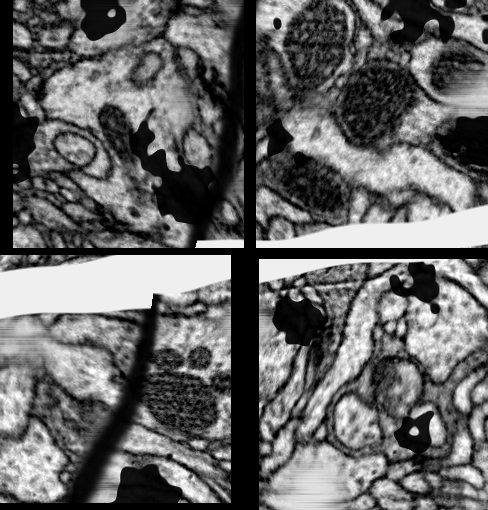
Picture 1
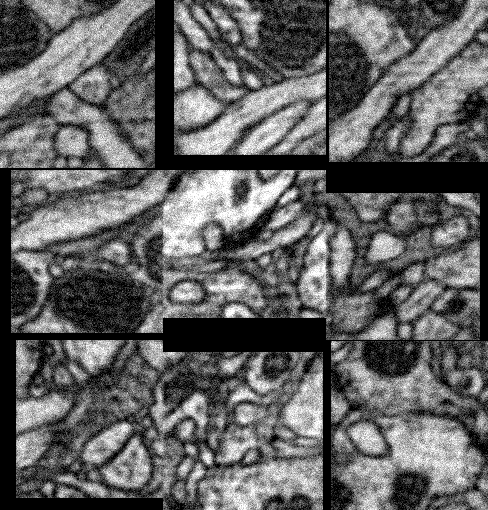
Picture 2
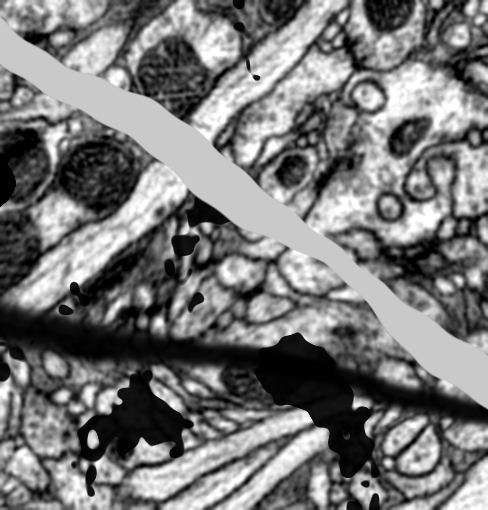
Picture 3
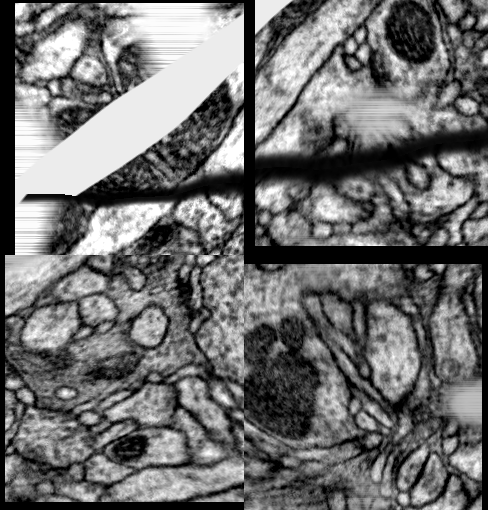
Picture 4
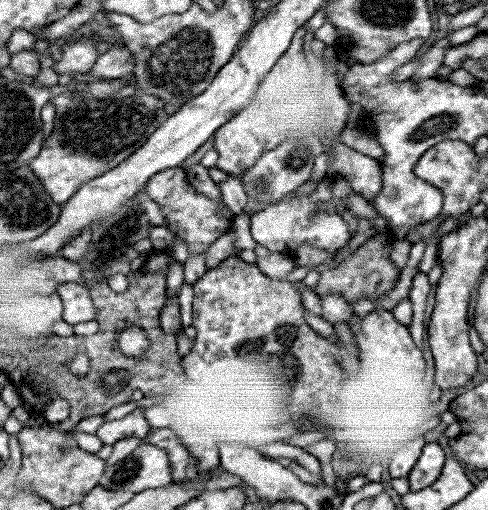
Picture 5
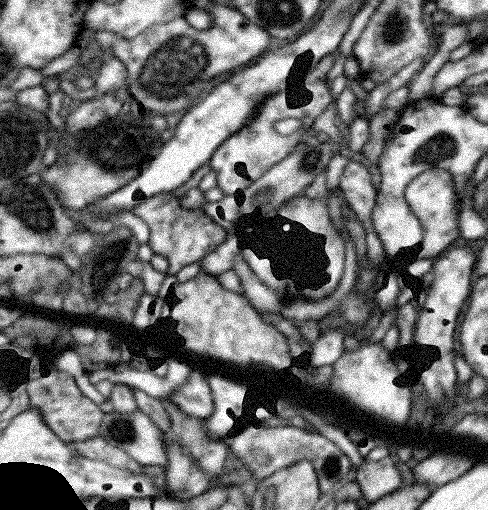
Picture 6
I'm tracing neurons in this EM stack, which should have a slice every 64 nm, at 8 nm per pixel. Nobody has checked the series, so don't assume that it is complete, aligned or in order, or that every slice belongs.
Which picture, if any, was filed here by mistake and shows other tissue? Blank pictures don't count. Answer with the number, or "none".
none

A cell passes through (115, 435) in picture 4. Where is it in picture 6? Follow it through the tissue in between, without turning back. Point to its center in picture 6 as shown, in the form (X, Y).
(124, 401)

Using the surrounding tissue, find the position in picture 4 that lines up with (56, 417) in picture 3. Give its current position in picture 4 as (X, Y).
(56, 429)

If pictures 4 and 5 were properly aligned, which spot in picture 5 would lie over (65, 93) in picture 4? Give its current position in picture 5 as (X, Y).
(78, 89)

